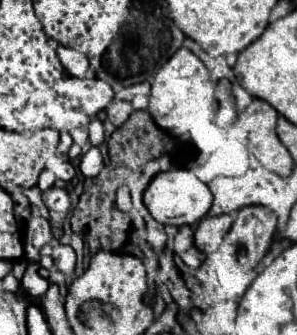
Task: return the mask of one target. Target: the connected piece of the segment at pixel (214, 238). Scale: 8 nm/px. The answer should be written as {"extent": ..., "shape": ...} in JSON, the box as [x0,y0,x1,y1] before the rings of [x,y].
{"extent":[194,215,232,253],"shape":[[[218,215],[218,217],[204,217],[194,231],[194,243],[200,251],[212,253],[232,227],[232,217],[230,215]]]}

